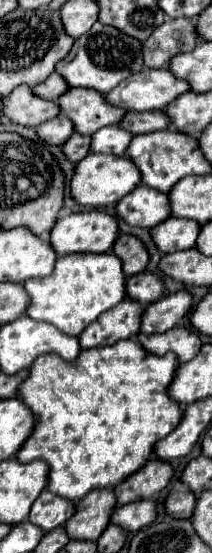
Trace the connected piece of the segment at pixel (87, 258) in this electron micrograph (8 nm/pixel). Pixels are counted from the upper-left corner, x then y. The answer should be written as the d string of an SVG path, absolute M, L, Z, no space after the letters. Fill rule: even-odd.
M65 254L55 262L55 270L45 278L29 278L23 282L29 294L29 306L25 314L33 320L49 322L57 330L79 336L99 314L119 304L125 296L125 274L121 260L111 254Z

